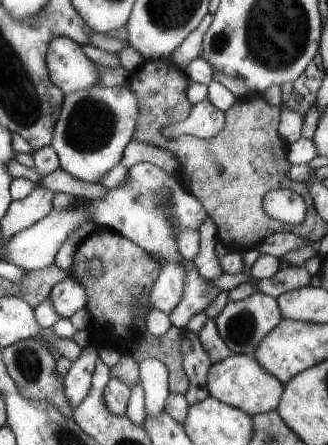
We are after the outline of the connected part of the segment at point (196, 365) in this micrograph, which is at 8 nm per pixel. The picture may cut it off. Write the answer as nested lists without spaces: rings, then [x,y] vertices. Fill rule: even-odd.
[[[186,331],[182,351],[189,388],[184,395],[190,406],[211,395],[207,388],[207,373],[213,363],[203,347],[197,333]]]

